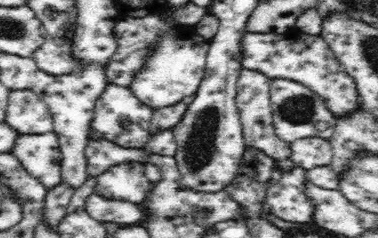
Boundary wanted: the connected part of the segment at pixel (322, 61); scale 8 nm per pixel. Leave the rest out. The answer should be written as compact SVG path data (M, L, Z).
M302 31L287 34L244 33L241 42L243 69L259 71L271 79L286 78L300 82L314 90L326 102L326 107L337 118L360 107L355 81L345 72L334 52L321 36L307 35Z

